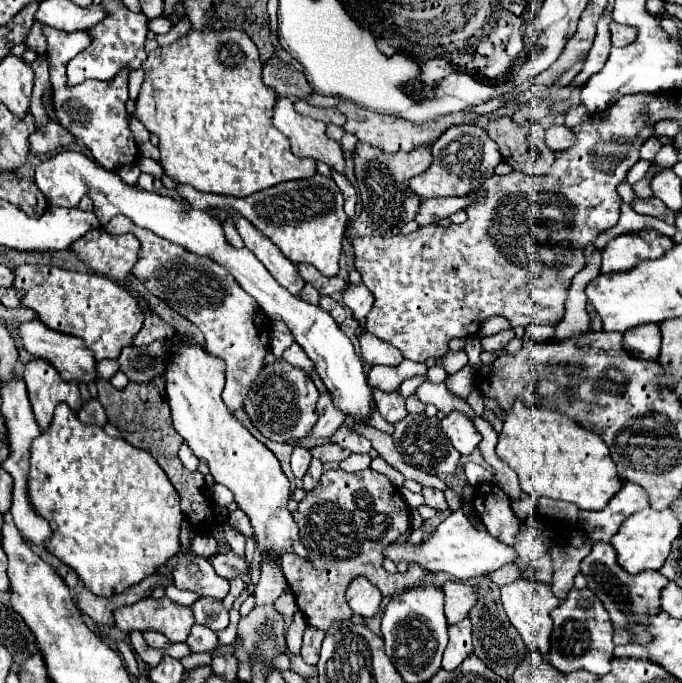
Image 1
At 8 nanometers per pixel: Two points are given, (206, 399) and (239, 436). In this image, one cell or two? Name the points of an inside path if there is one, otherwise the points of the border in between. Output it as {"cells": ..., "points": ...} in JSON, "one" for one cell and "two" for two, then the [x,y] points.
{"cells":"one","points":[[217,423]]}

